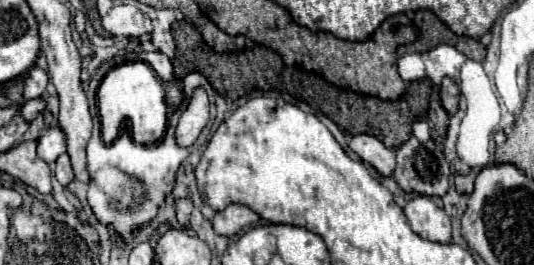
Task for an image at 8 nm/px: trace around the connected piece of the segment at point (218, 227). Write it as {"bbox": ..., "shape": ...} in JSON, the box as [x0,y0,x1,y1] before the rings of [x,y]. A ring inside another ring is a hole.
{"bbox":[212,204,260,236],"shape":[[[230,204],[226,210],[216,212],[216,218],[212,224],[218,234],[234,236],[242,228],[248,228],[248,226],[256,224],[258,220],[260,220],[260,216],[256,212],[252,212],[250,208],[240,206],[240,204]]]}

